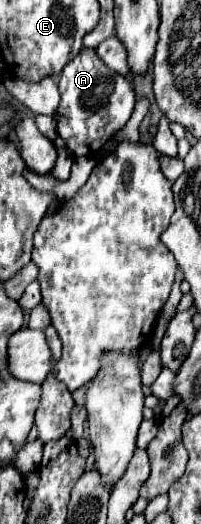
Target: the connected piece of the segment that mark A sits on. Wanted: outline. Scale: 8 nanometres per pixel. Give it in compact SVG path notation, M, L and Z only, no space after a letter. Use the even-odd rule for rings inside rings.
M81 49L81 53L65 65L59 79L61 103L55 113L57 133L67 143L73 157L89 157L129 121L135 107L135 91L127 77L111 71L103 61L99 61L93 49Z

